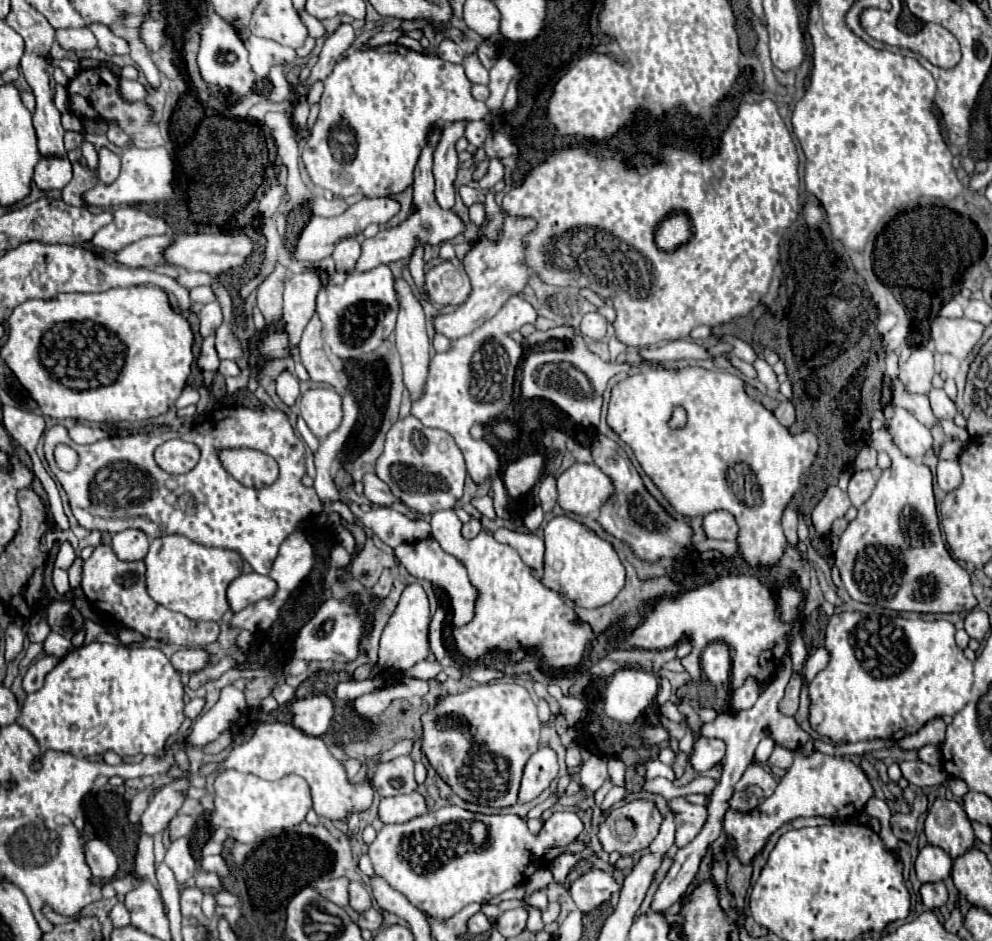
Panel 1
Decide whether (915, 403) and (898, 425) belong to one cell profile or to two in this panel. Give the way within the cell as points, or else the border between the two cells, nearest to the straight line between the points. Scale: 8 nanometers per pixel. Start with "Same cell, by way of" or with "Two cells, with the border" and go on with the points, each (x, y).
Two cells, with the border (893, 407), (906, 408), (919, 422), (930, 427)

